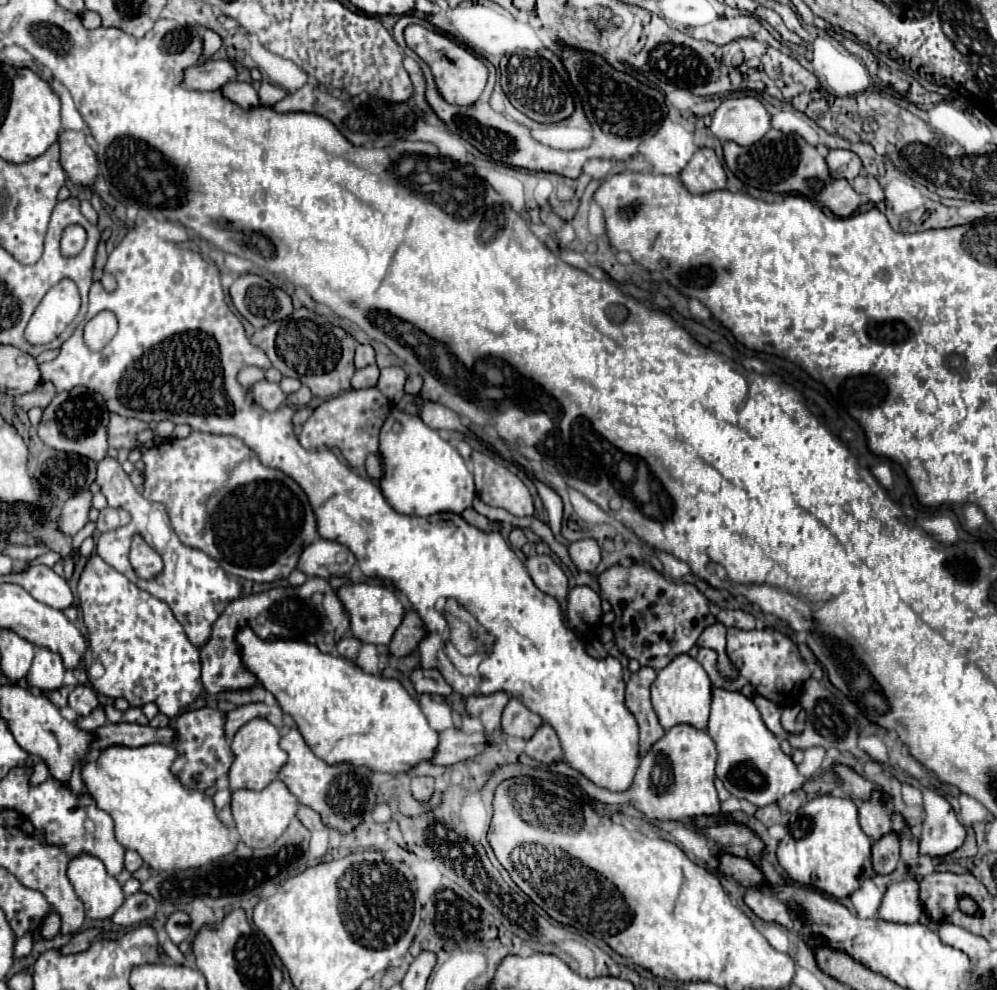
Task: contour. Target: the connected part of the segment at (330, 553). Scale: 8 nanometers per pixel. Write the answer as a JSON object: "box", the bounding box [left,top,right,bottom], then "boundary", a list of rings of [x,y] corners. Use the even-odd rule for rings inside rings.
{"box":[298,539,344,577],"boundary":[[[316,539],[314,543],[306,545],[300,561],[298,561],[298,569],[302,573],[306,573],[308,577],[330,577],[328,567],[332,563],[336,563],[336,555],[344,551],[344,545],[336,543],[336,541],[328,541],[328,539]]]}

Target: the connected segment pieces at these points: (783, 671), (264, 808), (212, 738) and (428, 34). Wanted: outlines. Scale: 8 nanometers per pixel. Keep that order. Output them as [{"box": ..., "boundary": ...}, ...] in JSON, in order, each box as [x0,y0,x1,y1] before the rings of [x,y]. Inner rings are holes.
[{"box":[696,629,810,705],"boundary":[[[728,629],[728,645],[726,653],[732,659],[732,663],[738,667],[740,677],[736,681],[728,681],[720,677],[716,669],[716,651],[714,649],[700,649],[696,661],[704,667],[708,673],[710,681],[714,687],[726,689],[726,691],[740,691],[744,685],[752,685],[758,695],[782,705],[782,699],[796,699],[794,687],[802,687],[804,679],[810,679],[810,669],[806,667],[804,659],[800,657],[798,647],[780,631],[776,629],[752,629],[752,631],[742,631],[742,629]]]},{"box":[232,779,300,847],"boundary":[[[274,779],[262,791],[238,789],[232,793],[232,815],[236,821],[236,831],[240,835],[240,841],[250,847],[270,847],[286,831],[298,807],[300,801],[288,791],[288,787],[280,779]]]},{"box":[174,707,234,789],"boundary":[[[204,707],[186,711],[176,719],[174,729],[178,729],[178,741],[174,745],[178,753],[182,753],[182,757],[174,761],[174,773],[178,773],[178,777],[182,777],[186,785],[190,785],[190,777],[198,777],[198,789],[208,789],[220,775],[228,773],[234,755],[230,749],[230,741],[224,735],[224,715],[218,709]]]},{"box":[404,25,488,105],"boundary":[[[409,25],[404,31],[406,37],[406,45],[416,51],[416,55],[426,61],[426,65],[430,67],[430,71],[434,73],[434,81],[436,87],[440,91],[440,95],[452,103],[452,105],[472,105],[480,93],[484,91],[486,79],[488,79],[488,69],[484,67],[484,63],[470,53],[468,49],[464,49],[462,45],[458,45],[456,41],[448,39],[442,33],[430,31],[421,25]]]}]

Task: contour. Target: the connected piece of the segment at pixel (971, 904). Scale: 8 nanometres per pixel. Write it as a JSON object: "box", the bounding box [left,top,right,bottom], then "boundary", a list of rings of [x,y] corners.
{"box":[958,895,978,915],"boundary":[[[962,895],[960,901],[958,901],[958,905],[960,905],[962,913],[966,913],[966,915],[978,915],[978,903],[972,897]]]}

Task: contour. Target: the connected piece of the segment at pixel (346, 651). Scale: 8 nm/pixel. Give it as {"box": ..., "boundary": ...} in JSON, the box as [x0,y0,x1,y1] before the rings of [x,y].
{"box":[336,637,362,661],"boundary":[[[344,637],[344,639],[336,645],[336,649],[338,649],[338,655],[340,655],[340,657],[344,657],[344,659],[348,659],[348,661],[354,661],[360,645],[362,645],[362,643],[360,643],[358,639],[354,639],[354,637]]]}

